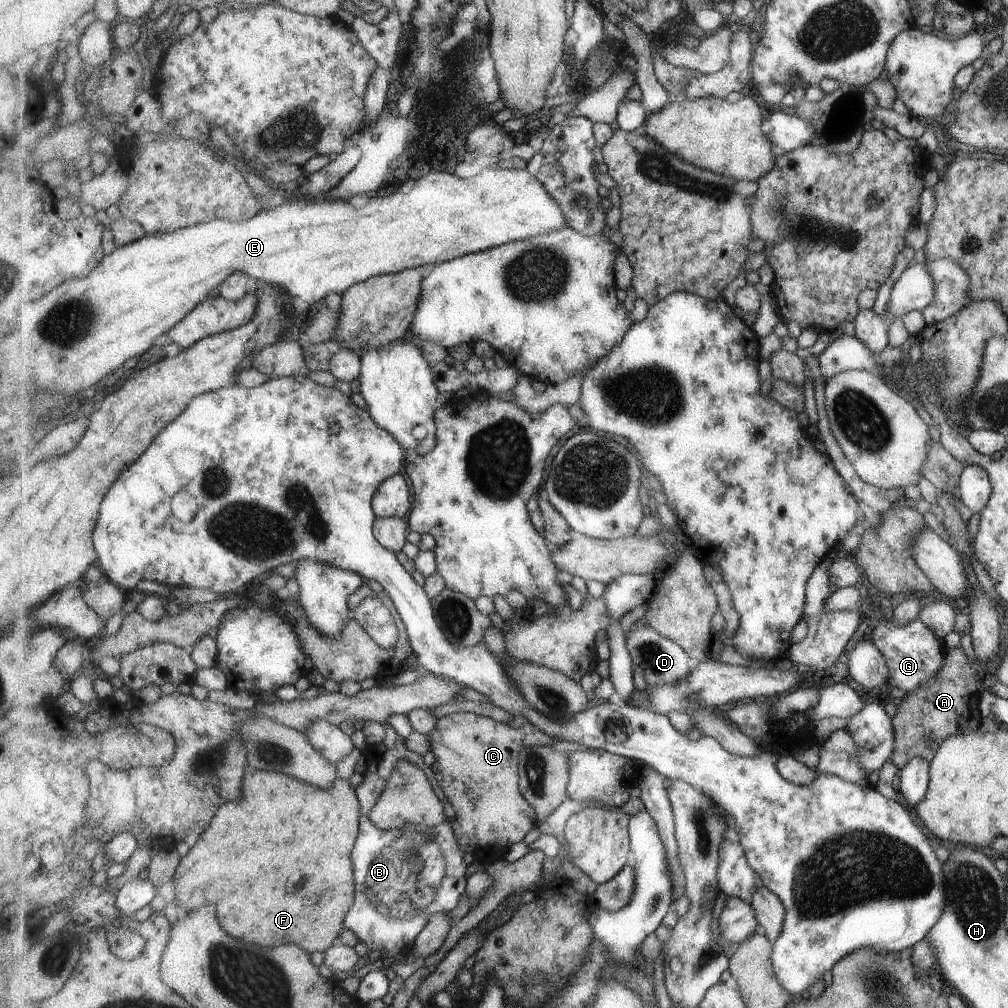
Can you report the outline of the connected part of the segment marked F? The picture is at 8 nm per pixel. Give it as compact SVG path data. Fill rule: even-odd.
M253 769L247 770L243 788L243 800L223 804L209 830L181 858L173 877L178 902L187 912L209 902L217 904L221 926L241 940L271 948L295 942L309 954L326 952L344 932L346 917L356 900L352 853L361 823L356 790L340 777L332 788L318 788L281 772Z

